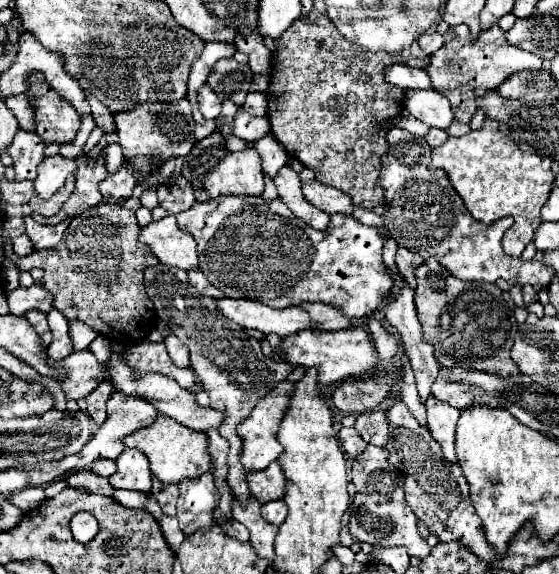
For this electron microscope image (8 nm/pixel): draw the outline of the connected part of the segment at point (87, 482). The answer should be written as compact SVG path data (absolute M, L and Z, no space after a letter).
M93 471L71 473L65 481L69 487L85 491L85 493L97 493L97 495L105 495L105 497L113 495L113 485L109 485L109 481L105 477L97 477Z

